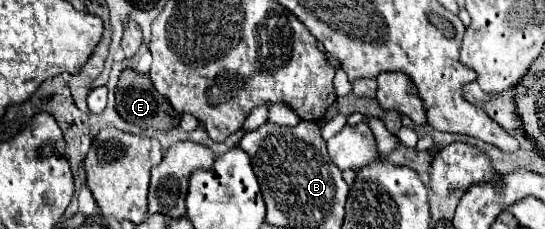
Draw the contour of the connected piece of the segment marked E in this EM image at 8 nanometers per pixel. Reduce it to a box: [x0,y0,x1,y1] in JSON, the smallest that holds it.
[92,68,244,156]

